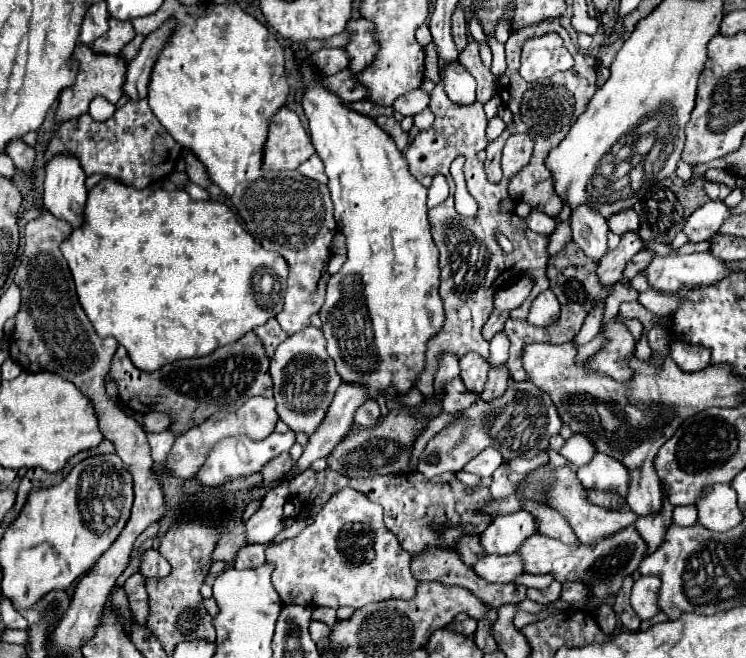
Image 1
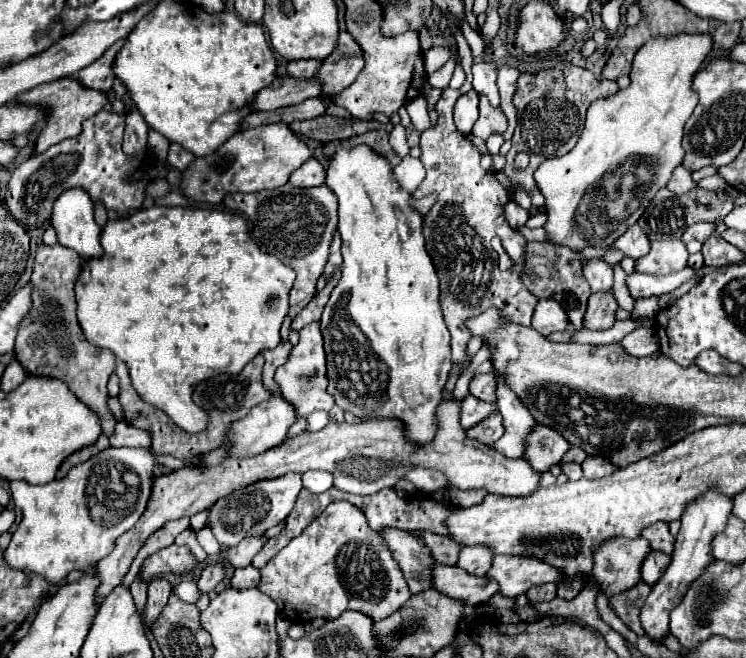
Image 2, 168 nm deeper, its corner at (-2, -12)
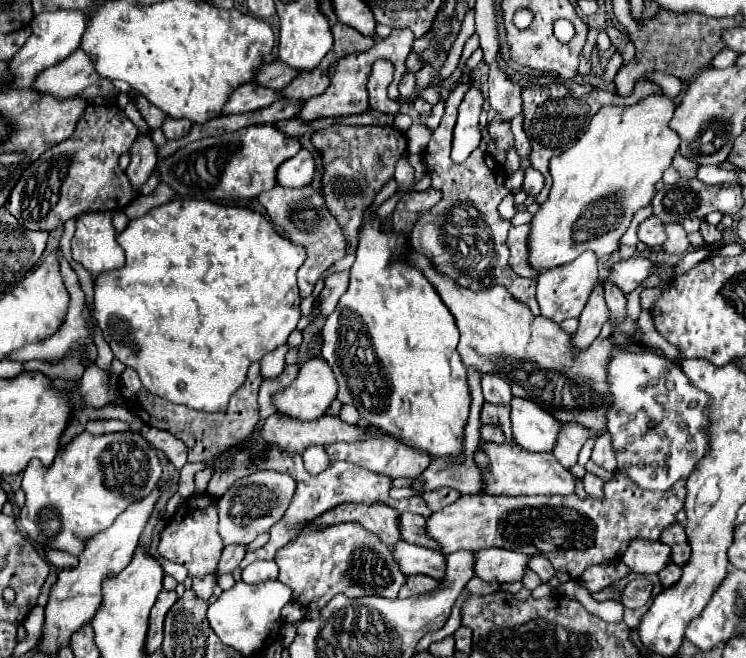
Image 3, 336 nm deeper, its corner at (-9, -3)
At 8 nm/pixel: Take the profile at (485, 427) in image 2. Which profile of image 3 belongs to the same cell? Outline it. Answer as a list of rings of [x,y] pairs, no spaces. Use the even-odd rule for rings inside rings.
[[[483,425],[481,427],[481,439],[485,443],[505,443],[505,435],[501,429],[495,429],[493,425]]]

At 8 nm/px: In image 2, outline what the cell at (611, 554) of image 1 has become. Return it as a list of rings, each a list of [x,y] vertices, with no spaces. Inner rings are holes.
[[[496,556],[488,578],[498,580],[500,594],[518,596],[528,592],[532,586],[540,586],[546,582],[558,584],[558,568],[550,568],[550,564],[542,564],[542,560],[534,560],[532,556]]]

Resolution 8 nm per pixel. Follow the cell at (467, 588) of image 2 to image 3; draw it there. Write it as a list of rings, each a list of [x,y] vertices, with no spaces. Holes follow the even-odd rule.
[[[403,541],[403,543],[395,543],[393,559],[401,567],[403,575],[423,573],[437,581],[443,579],[441,575],[445,575],[445,557],[435,549],[427,549]]]

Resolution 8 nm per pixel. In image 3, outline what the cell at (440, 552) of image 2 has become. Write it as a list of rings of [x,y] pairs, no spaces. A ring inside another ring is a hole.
[[[403,511],[399,515],[399,531],[401,531],[403,541],[409,541],[409,543],[421,545],[421,547],[429,547],[429,549],[437,549],[437,543],[433,539],[427,539],[425,517],[421,517],[421,515]]]

